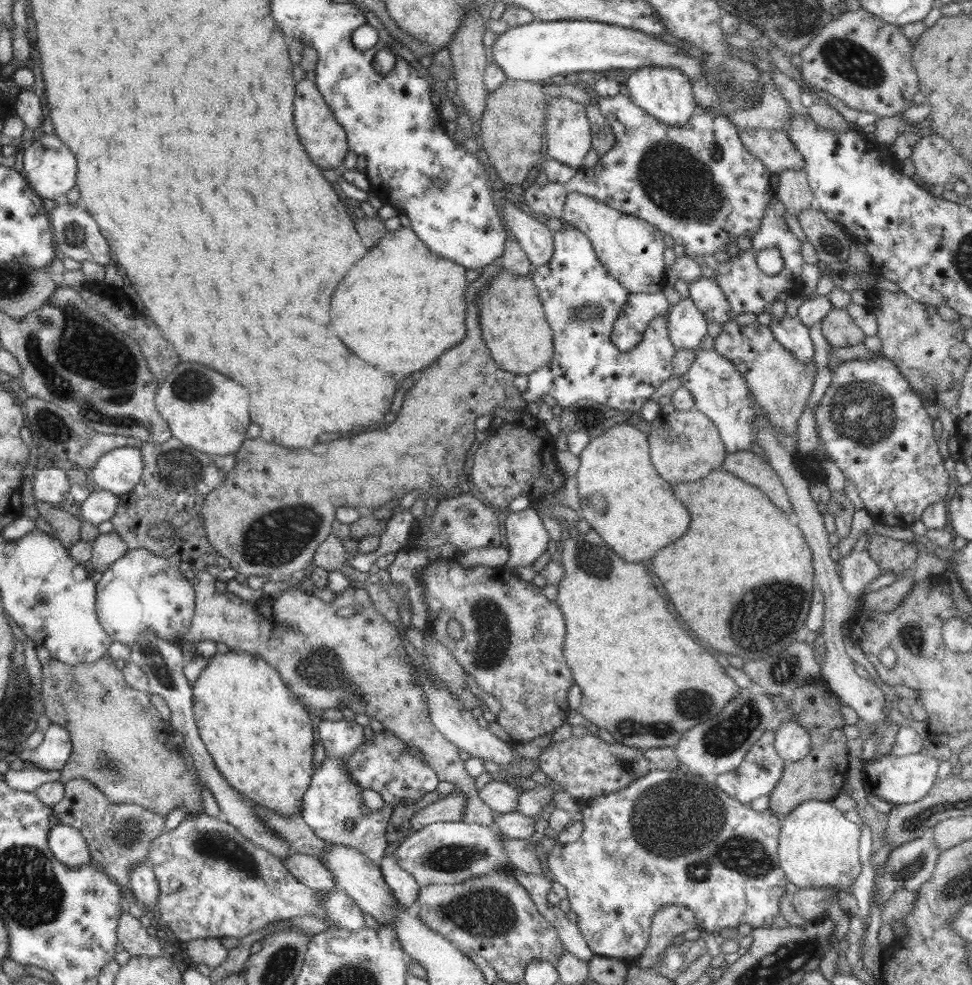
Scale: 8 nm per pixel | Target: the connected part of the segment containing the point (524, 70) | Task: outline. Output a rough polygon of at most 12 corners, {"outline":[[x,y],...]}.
{"outline":[[534,20],[492,45],[507,78],[549,82],[586,70],[699,59],[645,32],[603,22]]}

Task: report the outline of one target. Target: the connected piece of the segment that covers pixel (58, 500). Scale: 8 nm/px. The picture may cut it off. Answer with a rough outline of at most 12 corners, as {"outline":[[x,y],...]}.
{"outline":[[40,466],[34,498],[60,505],[70,492],[66,467]]}

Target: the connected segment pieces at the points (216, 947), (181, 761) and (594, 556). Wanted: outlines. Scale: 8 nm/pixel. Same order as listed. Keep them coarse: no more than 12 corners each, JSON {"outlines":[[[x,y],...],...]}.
{"outlines":[[[200,938],[183,943],[189,963],[213,969],[229,950],[220,939]],[[110,656],[42,668],[72,743],[60,782],[165,818],[204,812],[149,691]],[[567,533],[576,711],[675,748],[740,688],[642,564]]]}

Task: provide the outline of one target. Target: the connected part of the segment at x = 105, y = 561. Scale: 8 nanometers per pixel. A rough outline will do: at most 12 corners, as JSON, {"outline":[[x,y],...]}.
{"outline":[[100,533],[90,564],[103,573],[129,549],[118,533]]}

